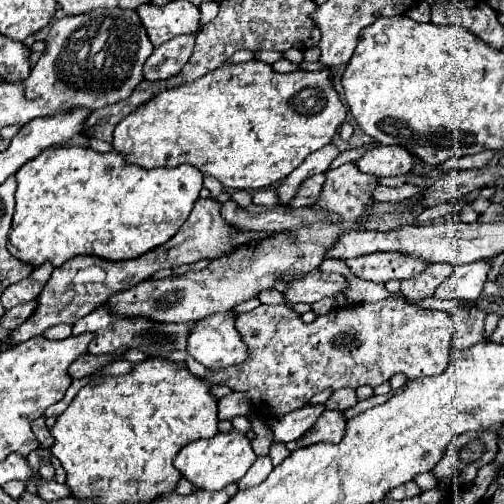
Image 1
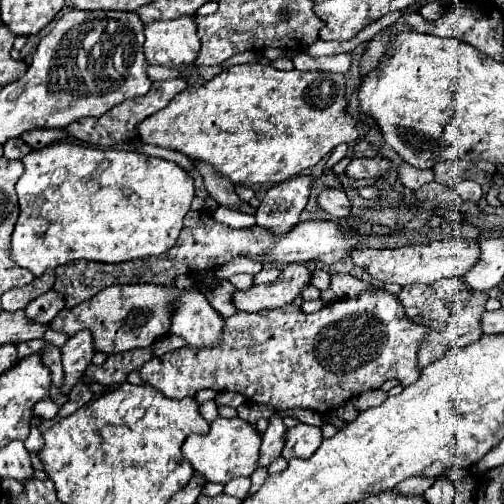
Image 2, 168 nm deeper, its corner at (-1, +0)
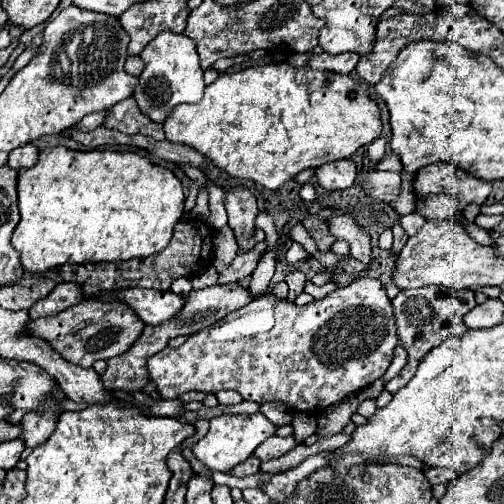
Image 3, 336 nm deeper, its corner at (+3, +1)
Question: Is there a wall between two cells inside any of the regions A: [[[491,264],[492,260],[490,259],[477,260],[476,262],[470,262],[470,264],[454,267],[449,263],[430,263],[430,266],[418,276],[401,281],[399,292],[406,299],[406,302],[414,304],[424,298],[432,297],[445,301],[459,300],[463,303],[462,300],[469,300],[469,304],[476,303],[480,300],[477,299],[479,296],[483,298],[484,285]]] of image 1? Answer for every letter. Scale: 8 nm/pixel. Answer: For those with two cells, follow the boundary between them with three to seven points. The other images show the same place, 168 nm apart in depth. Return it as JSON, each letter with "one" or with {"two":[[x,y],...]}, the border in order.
{"A":{"two":[[454,267],[450,274],[435,289],[434,296]]}}

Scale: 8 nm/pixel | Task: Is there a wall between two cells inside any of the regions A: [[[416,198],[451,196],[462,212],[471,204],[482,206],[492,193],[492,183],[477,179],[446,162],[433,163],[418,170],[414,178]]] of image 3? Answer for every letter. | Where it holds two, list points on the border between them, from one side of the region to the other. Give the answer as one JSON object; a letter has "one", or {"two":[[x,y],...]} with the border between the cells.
{"A":"one"}

